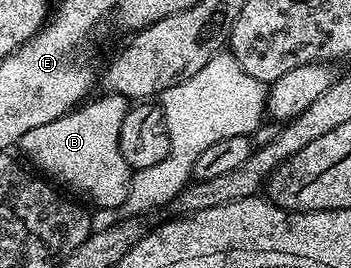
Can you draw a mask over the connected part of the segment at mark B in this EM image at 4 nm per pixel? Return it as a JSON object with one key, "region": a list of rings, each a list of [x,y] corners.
{"region":[[[101,93],[93,107],[85,106],[78,106],[68,115],[23,133],[19,150],[42,176],[62,188],[70,187],[74,196],[82,195],[77,197],[102,203],[105,209],[119,209],[123,201],[127,201],[131,178],[131,169],[127,161],[123,161],[123,153],[119,153],[119,129],[123,129],[123,117],[131,103],[121,95]]]}

